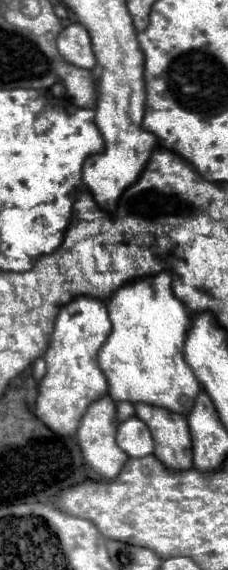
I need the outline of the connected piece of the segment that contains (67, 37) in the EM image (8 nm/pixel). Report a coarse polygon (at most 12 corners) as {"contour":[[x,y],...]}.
{"contour":[[80,23],[60,31],[58,51],[68,63],[92,69],[90,35]]}

